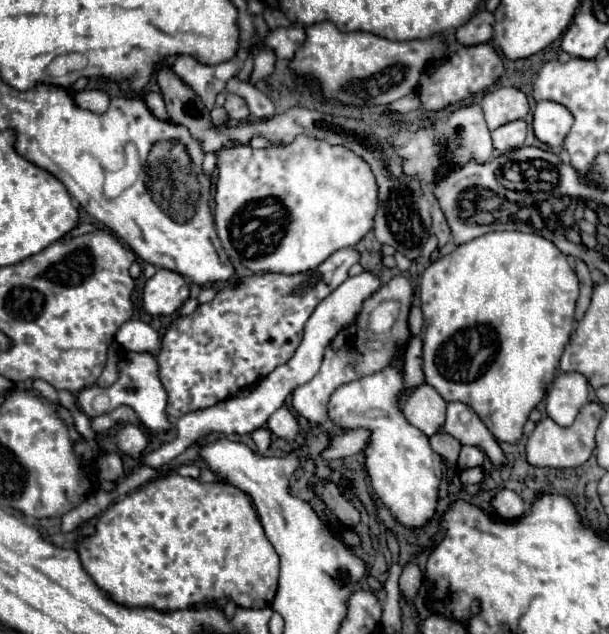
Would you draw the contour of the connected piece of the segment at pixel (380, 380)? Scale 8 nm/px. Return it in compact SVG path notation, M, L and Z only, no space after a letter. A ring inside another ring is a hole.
M387 365L373 375L363 375L361 379L337 387L329 399L329 419L345 431L369 431L363 455L373 491L403 525L423 527L435 513L443 459L431 449L427 435L405 419L399 405L401 391L403 369Z

